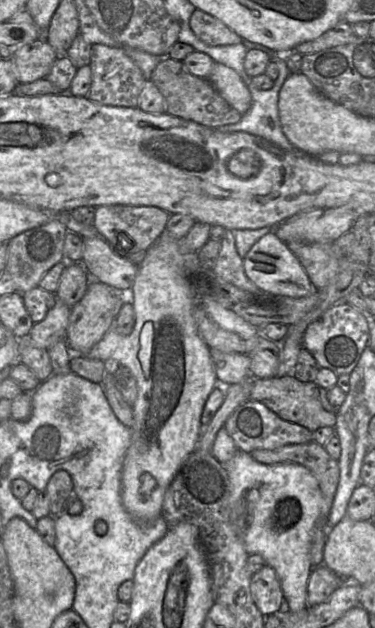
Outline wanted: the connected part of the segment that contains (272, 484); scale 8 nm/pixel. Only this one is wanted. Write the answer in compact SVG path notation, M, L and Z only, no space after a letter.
M238 450L225 465L230 481L229 514L230 521L244 544L248 555L258 554L266 565L272 567L281 584L285 608L300 612L307 607L307 582L313 569L310 549L316 525L323 518L323 495L315 476L304 466L285 462L266 465L257 462L250 453Z

